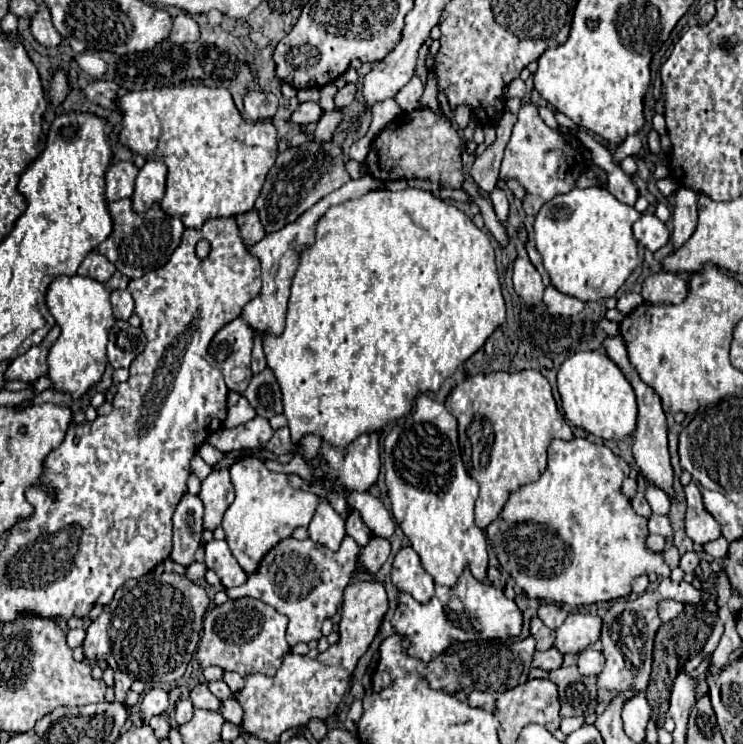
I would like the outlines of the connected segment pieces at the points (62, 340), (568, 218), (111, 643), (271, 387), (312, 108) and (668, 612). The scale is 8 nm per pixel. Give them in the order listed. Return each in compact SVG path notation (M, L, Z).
M58 275L46 291L46 305L54 321L60 325L60 337L52 345L46 359L46 375L52 381L54 391L68 393L74 401L78 401L100 381L108 365L106 343L108 333L116 321L110 305L110 291L90 277Z
M604 187L572 189L570 193L546 201L534 221L534 237L552 285L580 301L612 297L638 265L632 225L640 217L634 207L618 201Z
M148 573L140 579L130 579L116 591L114 599L108 605L104 605L102 615L86 629L84 655L88 661L106 661L112 669L120 669L128 673L132 679L140 679L144 683L158 685L166 681L176 681L180 677L178 669L182 665L186 667L196 653L206 609L206 591L178 573Z
M268 367L252 377L248 389L244 391L244 397L260 417L270 419L282 413L282 393Z
M300 103L290 119L298 125L308 125L308 123L316 123L320 115L322 115L322 109L318 103Z
M668 599L668 601L662 601L662 603L658 605L658 615L660 615L660 619L666 623L666 621L674 619L682 609L684 609L684 603L674 601L674 599Z

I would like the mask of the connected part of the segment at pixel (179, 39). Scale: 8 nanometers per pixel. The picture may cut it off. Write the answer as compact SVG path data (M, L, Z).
M180 13L174 19L174 27L172 27L168 39L176 45L182 45L182 43L188 43L188 41L196 41L198 37L200 37L198 23L188 13Z

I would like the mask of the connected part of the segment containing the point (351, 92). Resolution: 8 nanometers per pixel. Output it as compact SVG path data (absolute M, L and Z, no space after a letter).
M346 83L338 93L336 93L336 105L350 105L356 97L356 83Z

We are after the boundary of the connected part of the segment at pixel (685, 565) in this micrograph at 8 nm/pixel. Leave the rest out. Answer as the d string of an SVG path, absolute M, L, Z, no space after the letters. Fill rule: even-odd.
M688 551L688 553L684 553L682 559L680 559L680 567L682 567L686 573L694 573L694 569L696 569L698 563L700 563L700 553L696 553L696 551Z

